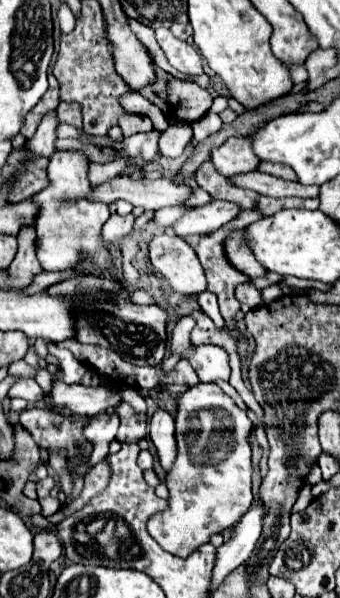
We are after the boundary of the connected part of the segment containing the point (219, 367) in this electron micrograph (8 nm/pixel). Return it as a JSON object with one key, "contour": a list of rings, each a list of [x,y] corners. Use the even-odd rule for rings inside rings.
{"contour":[[[192,345],[186,351],[182,351],[180,355],[168,355],[164,359],[162,367],[168,372],[182,359],[186,359],[194,367],[194,371],[202,383],[210,383],[216,379],[228,381],[228,377],[230,377],[228,355],[224,349],[220,349],[216,345],[200,345],[200,347]]]}

